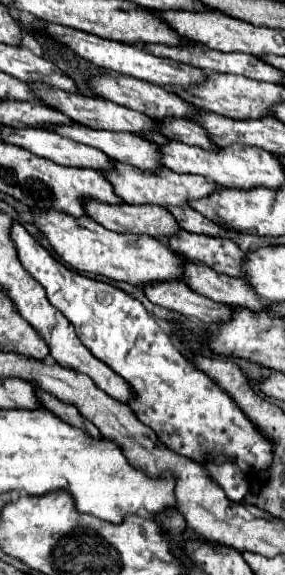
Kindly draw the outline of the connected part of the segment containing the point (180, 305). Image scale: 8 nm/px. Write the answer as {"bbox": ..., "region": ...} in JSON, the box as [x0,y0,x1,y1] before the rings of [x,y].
{"bbox":[143,280,231,324],"region":[[[171,280],[171,284],[151,284],[151,288],[143,288],[143,292],[149,298],[149,302],[173,310],[181,316],[197,318],[205,324],[219,324],[223,320],[229,320],[231,316],[227,304],[213,302],[193,292],[189,286],[185,286],[179,280],[177,282]]]}

